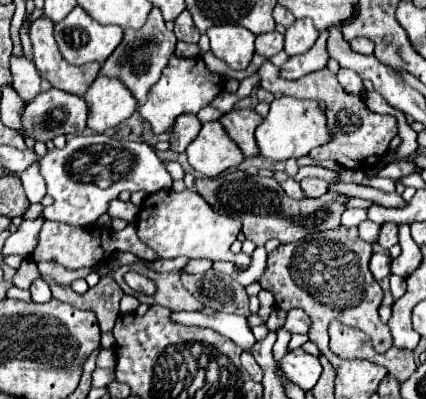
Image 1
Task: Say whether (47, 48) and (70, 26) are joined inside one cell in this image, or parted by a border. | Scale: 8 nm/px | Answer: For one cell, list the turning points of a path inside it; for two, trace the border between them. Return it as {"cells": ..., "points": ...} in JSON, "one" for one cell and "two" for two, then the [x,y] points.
{"cells":"two","points":[[54,24],[54,38],[60,54],[67,63],[78,66],[86,65],[90,62],[102,64]]}

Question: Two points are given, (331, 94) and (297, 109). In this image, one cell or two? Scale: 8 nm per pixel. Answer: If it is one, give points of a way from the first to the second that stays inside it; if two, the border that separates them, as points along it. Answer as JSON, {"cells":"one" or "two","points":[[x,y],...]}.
{"cells":"two","points":[[276,97],[289,96],[304,100],[310,99],[312,101],[318,102]]}

